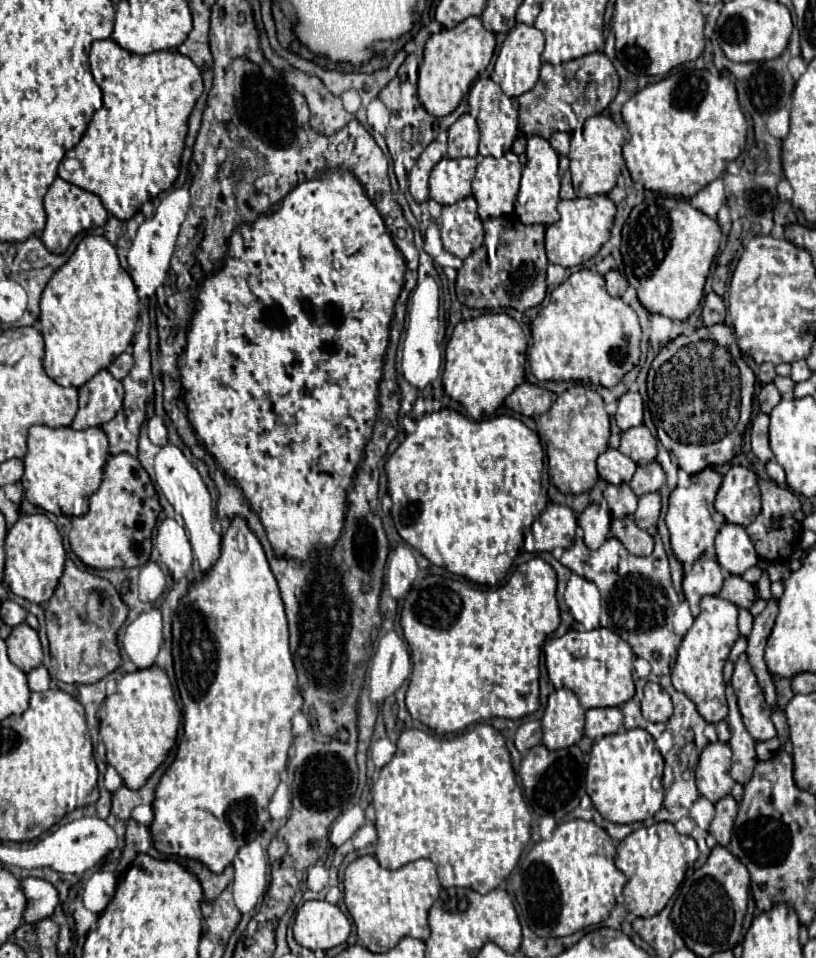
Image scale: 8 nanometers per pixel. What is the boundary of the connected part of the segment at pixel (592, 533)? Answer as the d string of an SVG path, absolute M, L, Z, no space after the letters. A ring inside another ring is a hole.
M591 503L579 515L579 525L585 531L585 545L589 549L597 549L607 539L611 527L611 511L605 503Z

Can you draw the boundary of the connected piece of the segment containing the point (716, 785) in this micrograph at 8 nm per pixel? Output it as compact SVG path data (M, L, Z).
M709 743L699 755L699 763L695 769L697 789L711 803L717 803L725 795L731 793L733 779L729 775L731 769L731 747L727 743Z

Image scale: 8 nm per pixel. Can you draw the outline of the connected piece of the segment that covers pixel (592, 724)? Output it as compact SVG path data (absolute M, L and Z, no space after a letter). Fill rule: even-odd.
M603 707L603 709L587 709L585 713L585 735L593 741L617 733L623 725L623 713L619 707Z

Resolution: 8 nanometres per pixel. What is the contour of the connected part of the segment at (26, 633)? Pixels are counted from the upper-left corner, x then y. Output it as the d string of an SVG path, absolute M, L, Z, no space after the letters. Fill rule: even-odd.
M27 623L13 627L11 635L7 637L7 647L9 647L11 663L17 665L21 671L29 673L31 669L41 667L43 647L37 631L31 629Z

